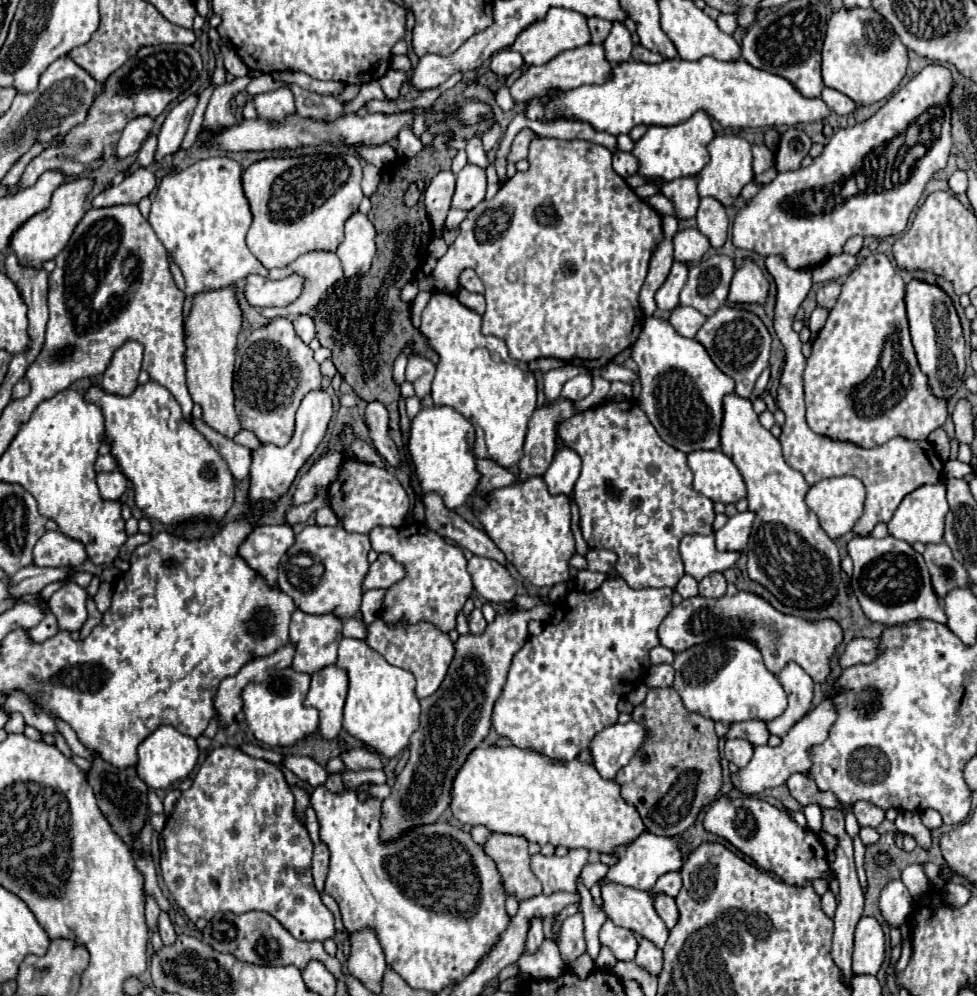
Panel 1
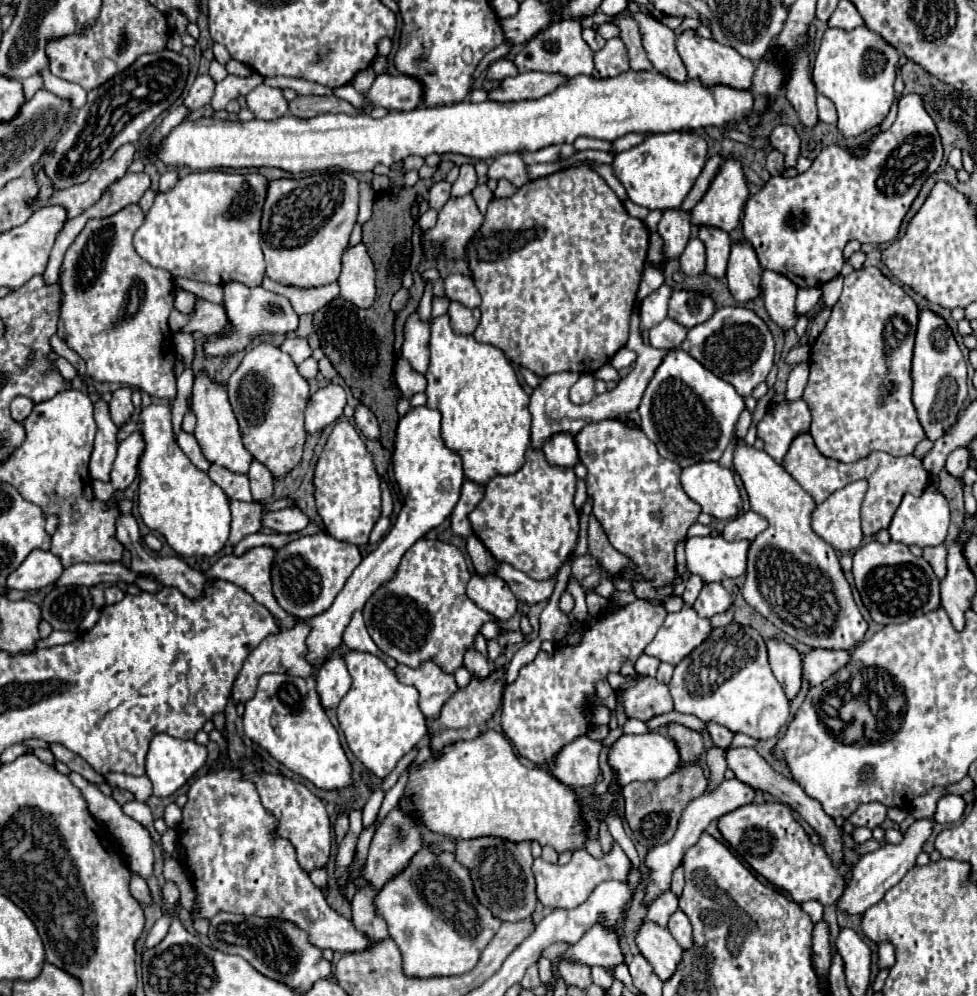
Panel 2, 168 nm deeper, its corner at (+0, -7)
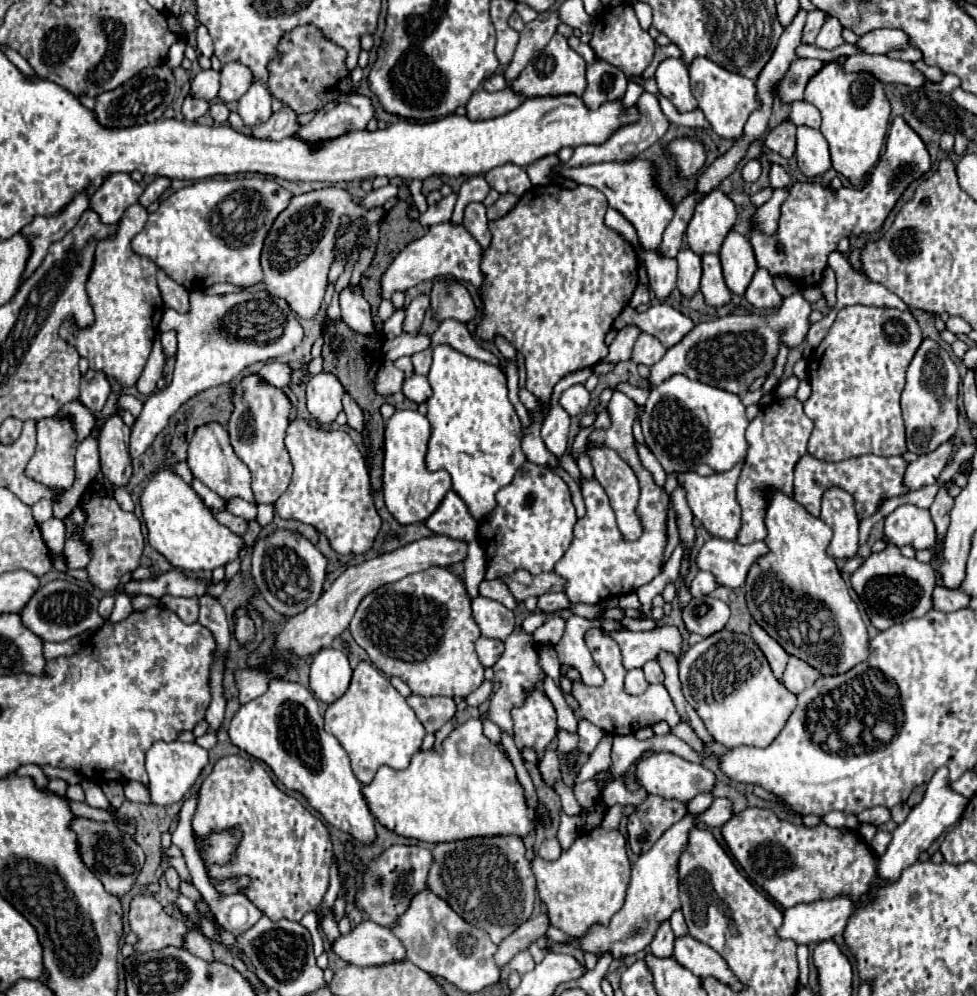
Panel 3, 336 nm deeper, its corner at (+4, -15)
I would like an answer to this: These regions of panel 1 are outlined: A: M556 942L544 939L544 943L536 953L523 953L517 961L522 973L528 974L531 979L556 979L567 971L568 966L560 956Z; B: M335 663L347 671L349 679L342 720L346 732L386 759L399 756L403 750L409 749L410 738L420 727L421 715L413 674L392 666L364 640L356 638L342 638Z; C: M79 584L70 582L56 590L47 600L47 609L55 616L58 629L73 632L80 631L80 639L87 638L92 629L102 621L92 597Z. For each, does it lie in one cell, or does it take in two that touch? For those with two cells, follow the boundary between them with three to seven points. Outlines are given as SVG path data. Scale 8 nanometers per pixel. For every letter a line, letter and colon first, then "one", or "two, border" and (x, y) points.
A: one
B: one
C: two, border (87, 596), (86, 619), (79, 630)

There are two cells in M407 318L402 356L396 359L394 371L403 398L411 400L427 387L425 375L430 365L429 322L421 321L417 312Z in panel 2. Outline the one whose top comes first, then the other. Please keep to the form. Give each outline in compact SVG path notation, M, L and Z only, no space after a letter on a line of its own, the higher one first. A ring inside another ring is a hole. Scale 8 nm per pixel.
M417 312L412 313L407 318L401 358L408 361L410 368L415 373L427 375L430 365L429 322L421 321Z
M403 358L396 359L394 368L397 386L400 389L403 398L411 400L414 395L425 391L427 382L425 375L415 373L408 361Z

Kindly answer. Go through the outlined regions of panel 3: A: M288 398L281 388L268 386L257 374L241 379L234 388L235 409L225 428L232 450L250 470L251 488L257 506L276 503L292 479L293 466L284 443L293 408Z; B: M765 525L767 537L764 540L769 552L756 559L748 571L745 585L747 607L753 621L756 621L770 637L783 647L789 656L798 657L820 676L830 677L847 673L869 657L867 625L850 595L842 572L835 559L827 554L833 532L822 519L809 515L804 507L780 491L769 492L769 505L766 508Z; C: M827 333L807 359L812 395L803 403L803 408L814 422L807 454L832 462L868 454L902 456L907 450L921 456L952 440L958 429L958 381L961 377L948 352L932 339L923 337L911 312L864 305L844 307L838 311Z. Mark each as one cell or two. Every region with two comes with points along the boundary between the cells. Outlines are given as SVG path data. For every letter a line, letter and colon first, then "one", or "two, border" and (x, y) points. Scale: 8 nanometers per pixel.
A: one
B: one
C: two, border (925, 338), (919, 344), (906, 368), (905, 382), (900, 393), (900, 410), (907, 449)

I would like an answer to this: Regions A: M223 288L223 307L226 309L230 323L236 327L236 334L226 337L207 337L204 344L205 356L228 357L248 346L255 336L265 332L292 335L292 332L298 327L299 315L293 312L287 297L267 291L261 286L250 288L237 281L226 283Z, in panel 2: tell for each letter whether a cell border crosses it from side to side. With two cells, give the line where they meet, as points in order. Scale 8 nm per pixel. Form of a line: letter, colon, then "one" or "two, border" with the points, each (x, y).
A: one

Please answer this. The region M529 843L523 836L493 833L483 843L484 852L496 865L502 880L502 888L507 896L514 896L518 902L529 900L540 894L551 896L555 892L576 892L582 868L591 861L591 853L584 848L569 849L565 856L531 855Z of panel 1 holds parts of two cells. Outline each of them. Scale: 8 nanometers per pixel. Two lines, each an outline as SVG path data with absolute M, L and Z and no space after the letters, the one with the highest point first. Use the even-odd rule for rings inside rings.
M493 833L483 843L484 852L496 865L507 896L514 896L518 902L529 900L543 893L531 869L529 843L523 836Z
M569 849L565 856L531 855L531 869L542 883L543 894L551 896L555 892L576 892L582 868L591 861L589 850Z

